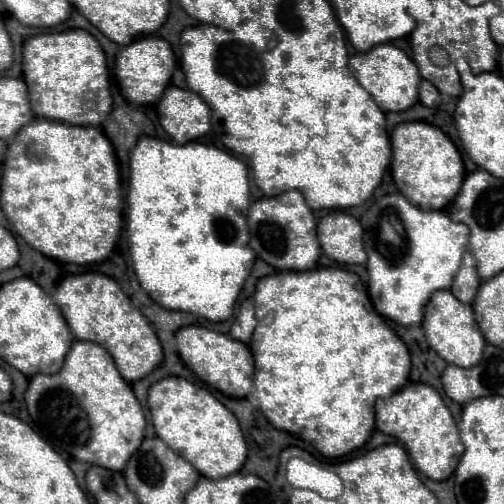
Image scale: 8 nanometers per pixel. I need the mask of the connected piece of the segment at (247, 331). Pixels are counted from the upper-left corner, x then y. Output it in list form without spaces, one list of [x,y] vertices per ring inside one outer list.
[[[248,299],[240,305],[238,309],[238,315],[232,323],[232,329],[230,329],[230,335],[242,343],[248,343],[252,339],[252,333],[254,333],[254,327],[258,325],[258,319],[254,315],[254,303]]]

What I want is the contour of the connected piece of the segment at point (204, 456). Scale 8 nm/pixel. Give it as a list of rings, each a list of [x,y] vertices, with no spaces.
[[[182,377],[160,379],[148,391],[145,411],[150,412],[146,416],[146,435],[158,435],[174,453],[190,461],[200,475],[220,479],[244,465],[248,451],[238,419],[204,387]]]

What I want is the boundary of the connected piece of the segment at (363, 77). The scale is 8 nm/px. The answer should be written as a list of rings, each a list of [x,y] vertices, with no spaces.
[[[382,43],[366,53],[352,55],[348,65],[350,73],[374,97],[374,101],[382,111],[406,111],[418,101],[418,83],[422,77],[418,73],[416,63],[402,49],[390,43]]]

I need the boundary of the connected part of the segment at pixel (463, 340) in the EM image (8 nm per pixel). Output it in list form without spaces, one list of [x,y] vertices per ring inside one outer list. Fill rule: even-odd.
[[[436,291],[426,309],[424,309],[424,321],[422,321],[426,339],[430,347],[448,363],[458,367],[472,367],[482,359],[482,351],[486,345],[484,335],[478,331],[478,323],[474,319],[474,311],[470,305],[454,299],[450,291]]]

